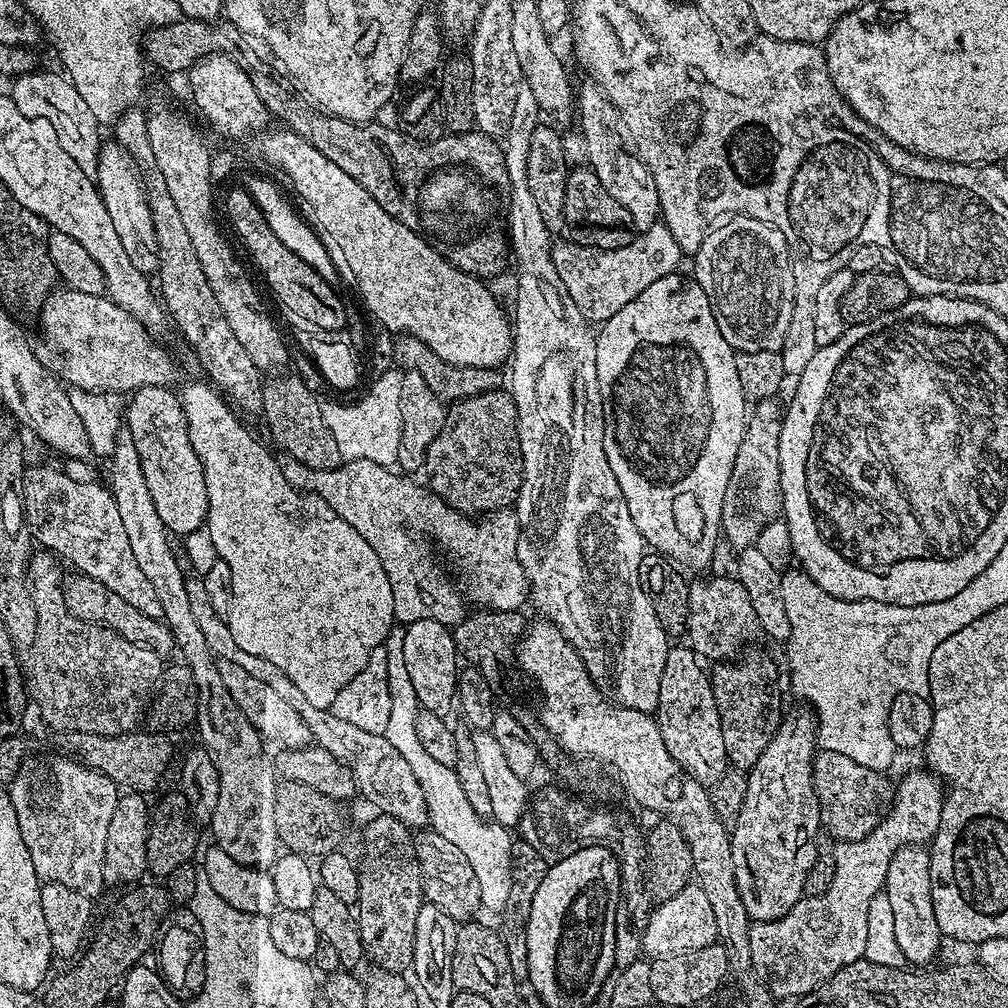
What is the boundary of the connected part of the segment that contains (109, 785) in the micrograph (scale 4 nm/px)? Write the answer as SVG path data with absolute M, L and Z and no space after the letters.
M67 754L59 755L60 756L29 755L24 763L16 769L14 775L11 777L10 783L7 785L10 802L14 802L14 814L18 814L18 830L22 830L22 842L26 842L26 850L30 850L30 862L34 862L34 870L41 881L50 884L70 886L72 890L78 890L90 898L96 898L96 895L102 890L105 891L106 888L104 875L102 874L102 862L106 858L106 834L110 830L110 817L114 814L114 806L118 799L118 789L115 782L110 778L106 778L106 774L86 767L80 763L79 760L74 760Z

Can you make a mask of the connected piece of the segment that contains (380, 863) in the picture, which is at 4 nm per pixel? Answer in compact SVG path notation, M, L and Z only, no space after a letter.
M383 814L373 815L373 820L364 828L365 872L360 878L360 899L358 919L360 933L367 959L376 963L381 972L399 972L411 969L414 958L414 930L418 930L418 910L425 904L424 891L420 881L416 838L413 829L407 828L398 818Z

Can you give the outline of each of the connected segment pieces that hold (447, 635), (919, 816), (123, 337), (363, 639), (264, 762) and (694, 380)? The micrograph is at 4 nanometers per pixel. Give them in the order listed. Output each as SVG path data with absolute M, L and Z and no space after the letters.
M423 620L422 622L414 622L413 624L407 625L404 628L404 641L402 642L402 654L406 658L406 670L410 674L410 682L414 682L414 690L418 693L418 702L420 703L421 709L425 712L433 712L442 717L447 717L449 715L448 711L453 711L454 705L457 703L456 698L456 681L458 679L458 653L456 651L456 638L453 632L453 629L447 624L442 622L434 622L433 620Z
M931 770L912 772L901 784L894 788L894 803L884 814L884 819L866 838L854 842L839 841L835 845L836 869L834 882L821 896L804 896L782 918L777 920L758 920L750 929L750 968L755 972L773 996L793 996L799 998L808 995L830 974L838 974L842 966L850 966L850 962L864 959L866 950L866 918L870 915L870 902L884 891L886 870L890 870L890 862L894 854L906 844L931 841L938 830L938 822L942 816L942 806L946 795L945 785L941 777Z
M65 287L64 292L60 291L53 291L39 309L40 344L35 345L37 358L53 375L63 378L72 388L94 393L131 394L138 388L158 386L167 381L167 376L172 372L172 360L166 349L159 348L148 337L149 329L136 317L109 300L107 295L82 294L69 287Z
M196 380L188 384L184 389L179 389L180 405L186 414L186 426L190 434L190 442L194 446L194 452L200 456L202 470L206 478L206 496L208 498L208 519L206 527L210 530L210 538L214 538L214 546L219 559L230 566L230 582L232 583L232 601L230 602L230 614L226 618L230 626L230 634L238 647L246 650L246 654L255 654L258 658L266 658L272 665L278 666L290 682L295 682L298 691L319 708L331 709L334 698L338 698L346 682L366 666L370 654L374 654L376 648L381 647L388 638L388 631L394 626L396 615L394 614L394 594L390 590L390 578L386 578L386 570L382 570L382 562L378 554L374 554L374 546L346 522L337 512L324 501L321 496L314 496L310 492L301 490L290 479L287 471L279 464L254 437L248 433L248 428L232 413L233 405L211 383Z
M127 426L121 427L117 434L110 463L110 491L114 506L118 506L118 514L122 517L126 538L130 538L130 550L138 561L138 570L146 574L154 594L162 602L163 621L172 631L178 652L184 655L181 656L183 663L187 664L194 674L194 686L198 694L198 710L194 724L195 727L200 727L199 743L213 759L218 770L218 806L214 809L210 823L212 840L216 846L247 867L271 869L281 847L278 830L274 826L277 769L268 765L268 760L264 757L265 741L260 733L254 730L254 726L250 726L246 714L238 710L238 702L230 698L230 690L226 690L222 674L218 674L217 657L213 656L210 646L206 646L206 638L194 618L190 597L186 594L186 573L180 569L180 562L172 549L173 541L170 539L168 527L164 525L158 509L154 507L154 498L146 486L146 474L142 474L138 446L134 446L134 438Z
M673 274L666 278L658 278L658 282L650 282L650 286L646 286L646 290L642 290L642 294L634 298L634 302L626 302L626 306L622 306L622 310L618 310L614 318L603 321L601 328L604 329L596 336L596 361L598 386L604 407L606 462L610 462L610 470L614 470L618 486L622 486L622 498L630 510L630 518L634 518L634 526L638 526L649 549L688 569L706 567L716 552L716 539L718 541L721 539L722 502L726 498L726 486L734 470L734 458L738 458L738 446L742 446L746 401L742 394L742 382L738 382L736 352L728 345L726 338L722 338L722 330L718 330L718 322L714 318L710 298L706 298L706 290L702 290L702 286L691 275L680 275Z

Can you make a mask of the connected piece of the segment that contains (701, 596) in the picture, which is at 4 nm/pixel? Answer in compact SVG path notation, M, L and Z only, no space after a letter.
M735 575L712 576L709 580L693 579L689 583L686 640L697 657L711 662L733 659L755 641L752 640L755 636L758 636L758 625L754 606L750 606L746 586L742 586Z

